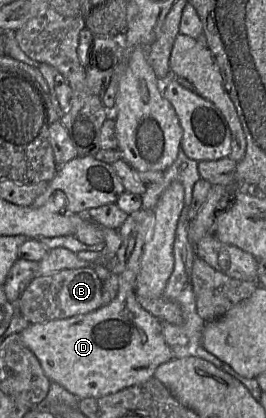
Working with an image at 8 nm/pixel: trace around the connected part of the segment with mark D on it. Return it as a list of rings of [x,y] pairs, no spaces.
[[[141,208],[129,214],[118,228],[121,245],[115,258],[106,261],[111,262],[111,271],[119,276],[119,289],[113,301],[87,314],[30,324],[21,333],[23,342],[37,357],[47,378],[63,386],[78,399],[103,397],[144,383],[154,377],[158,366],[174,359],[163,336],[162,322],[141,307],[135,291],[140,259],[154,223],[154,210]]]

